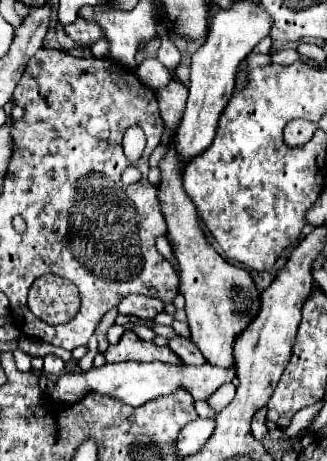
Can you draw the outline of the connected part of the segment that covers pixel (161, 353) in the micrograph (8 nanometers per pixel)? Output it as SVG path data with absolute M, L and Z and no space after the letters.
M125 331L117 345L109 345L104 353L108 363L123 361L181 363L167 345L157 347L151 341L141 341L133 331Z

